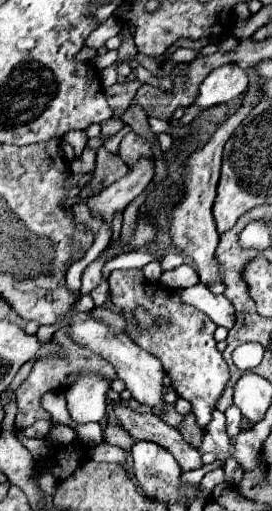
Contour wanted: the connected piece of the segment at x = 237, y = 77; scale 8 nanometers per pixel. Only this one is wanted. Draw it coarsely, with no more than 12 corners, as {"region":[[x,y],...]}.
{"region":[[221,65],[201,83],[197,101],[172,127],[245,93],[247,73]]}

